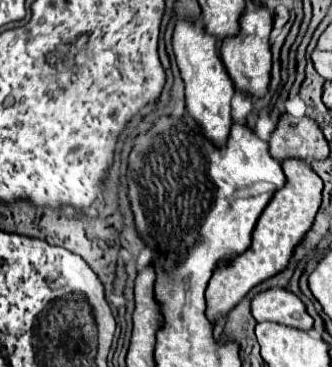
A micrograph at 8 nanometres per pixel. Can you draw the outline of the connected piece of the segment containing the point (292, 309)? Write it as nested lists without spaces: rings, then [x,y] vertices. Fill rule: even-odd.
[[[269,289],[259,293],[251,301],[251,313],[257,323],[273,321],[303,331],[313,327],[313,317],[307,313],[303,301],[285,289]]]

